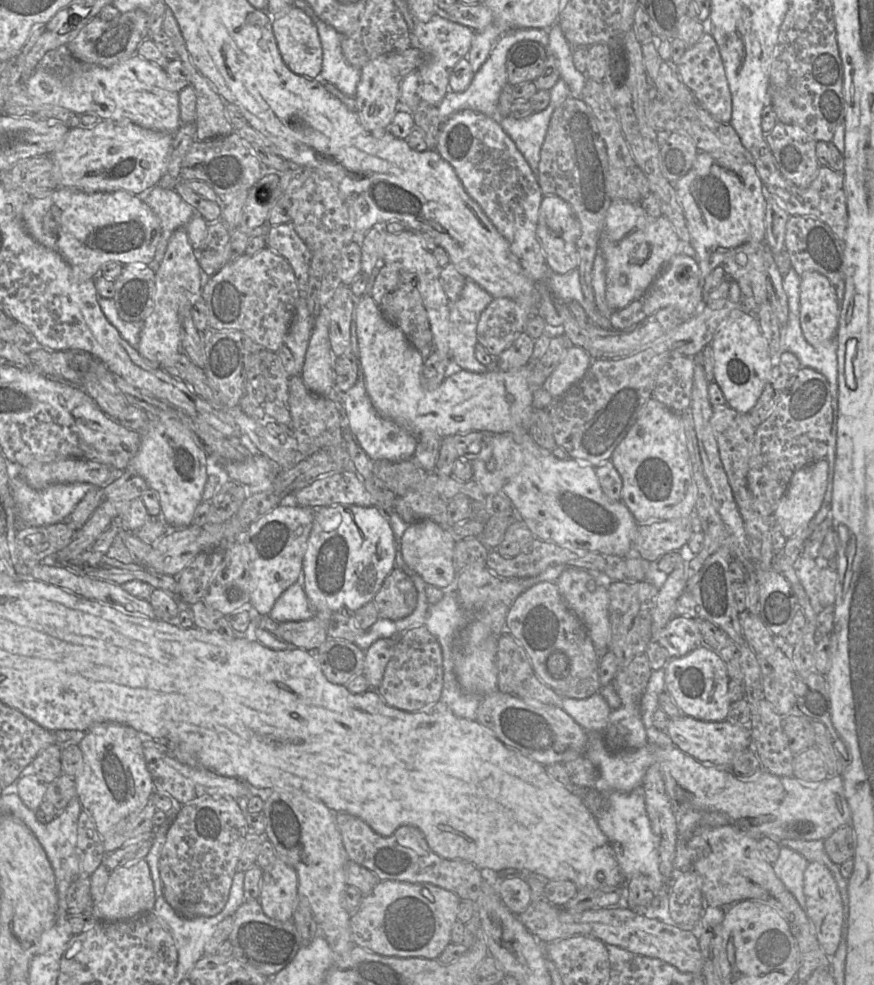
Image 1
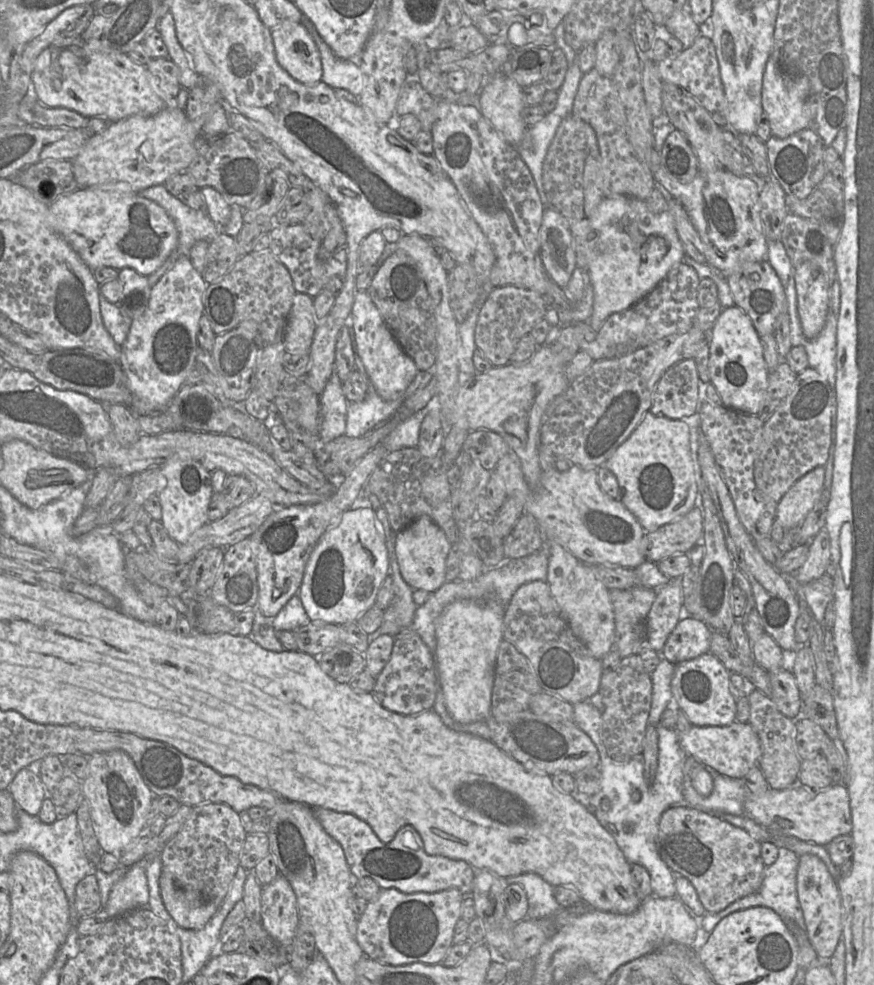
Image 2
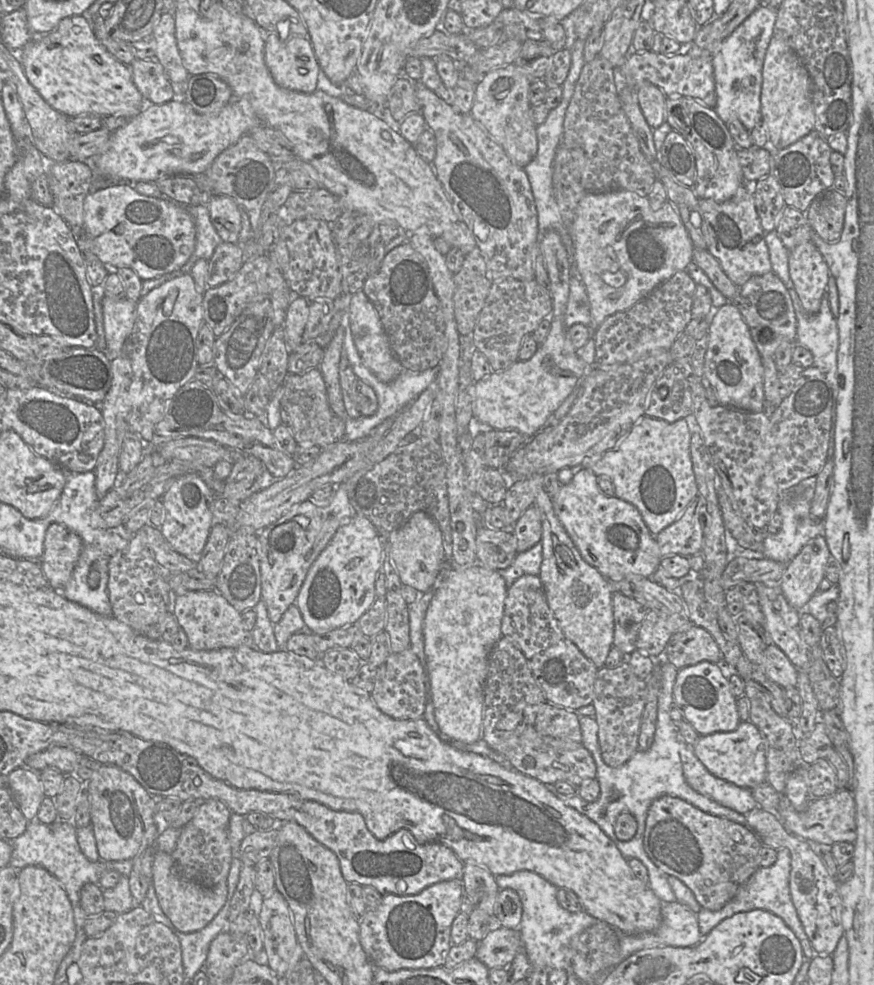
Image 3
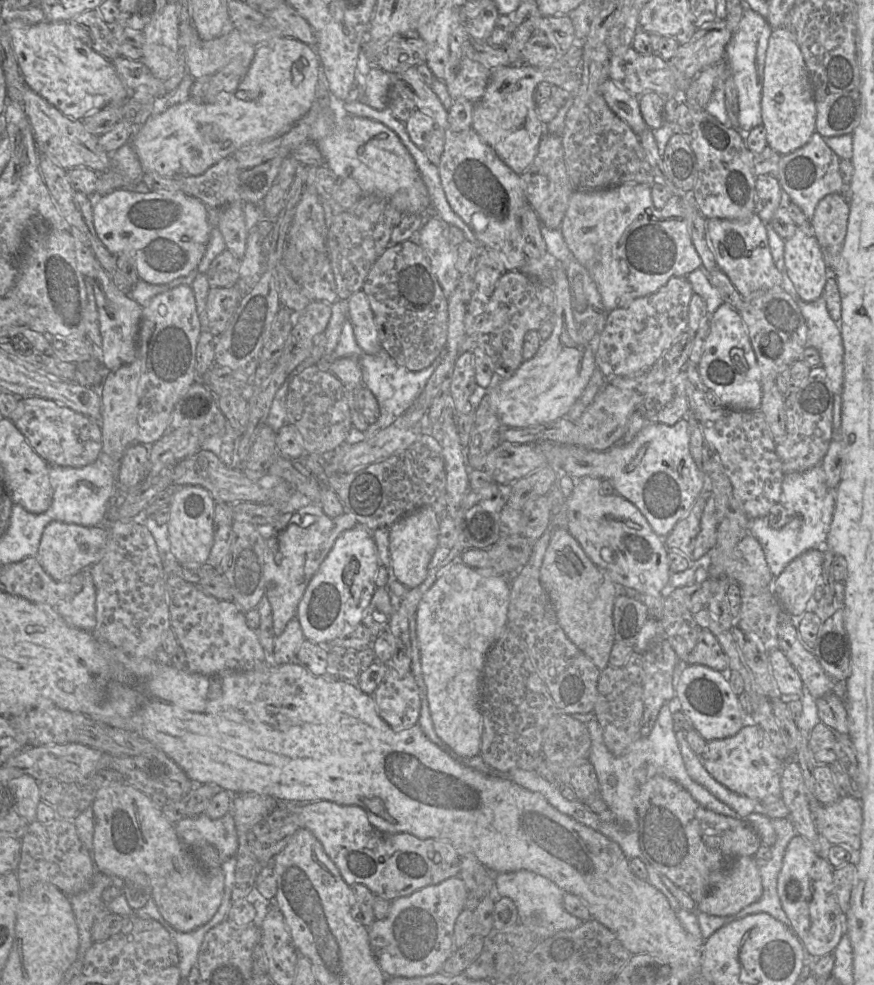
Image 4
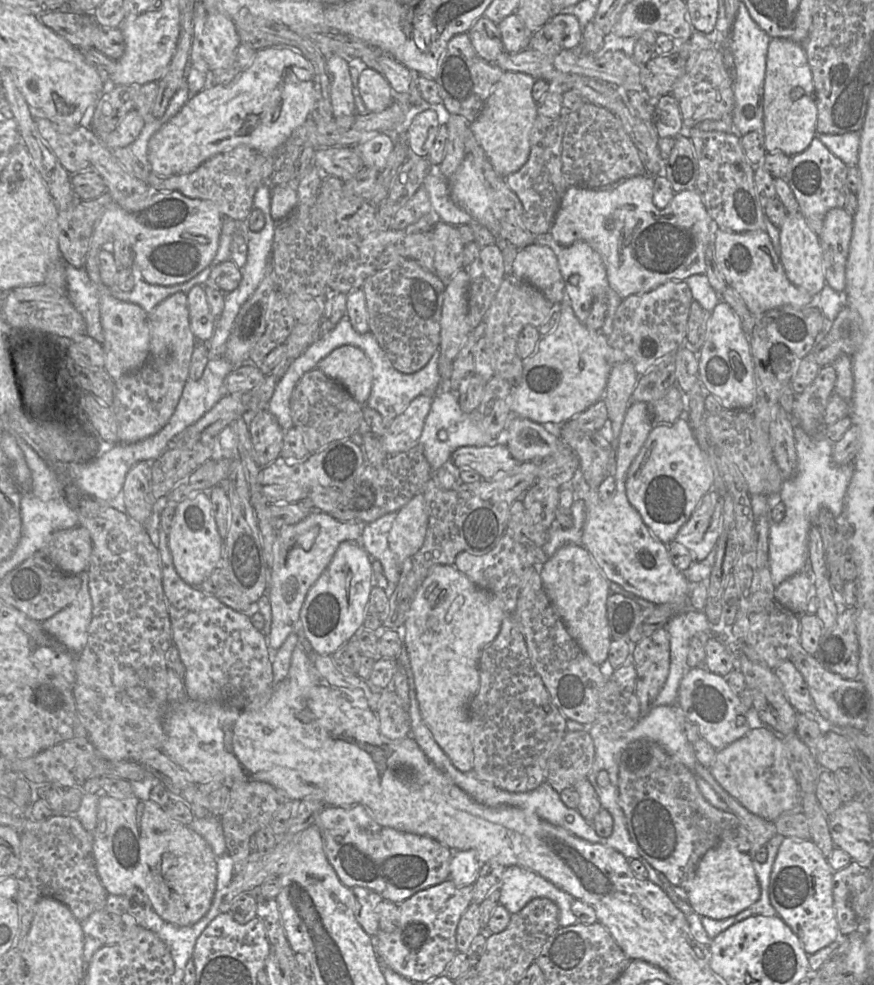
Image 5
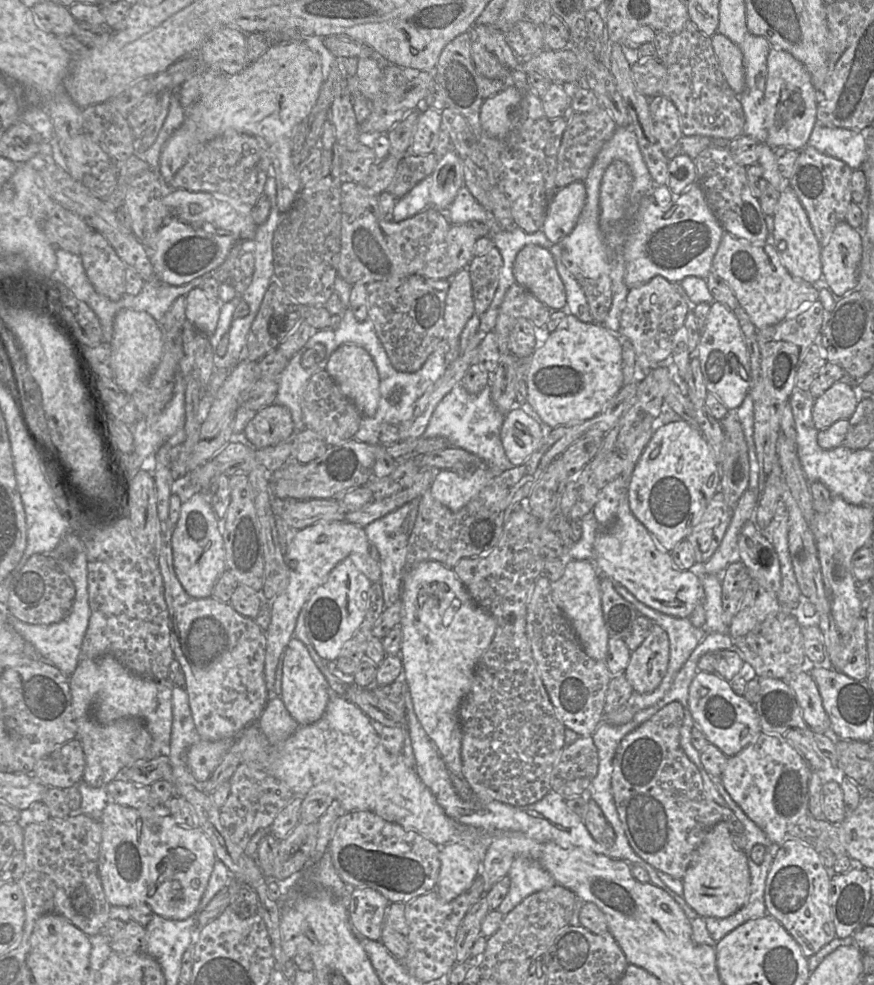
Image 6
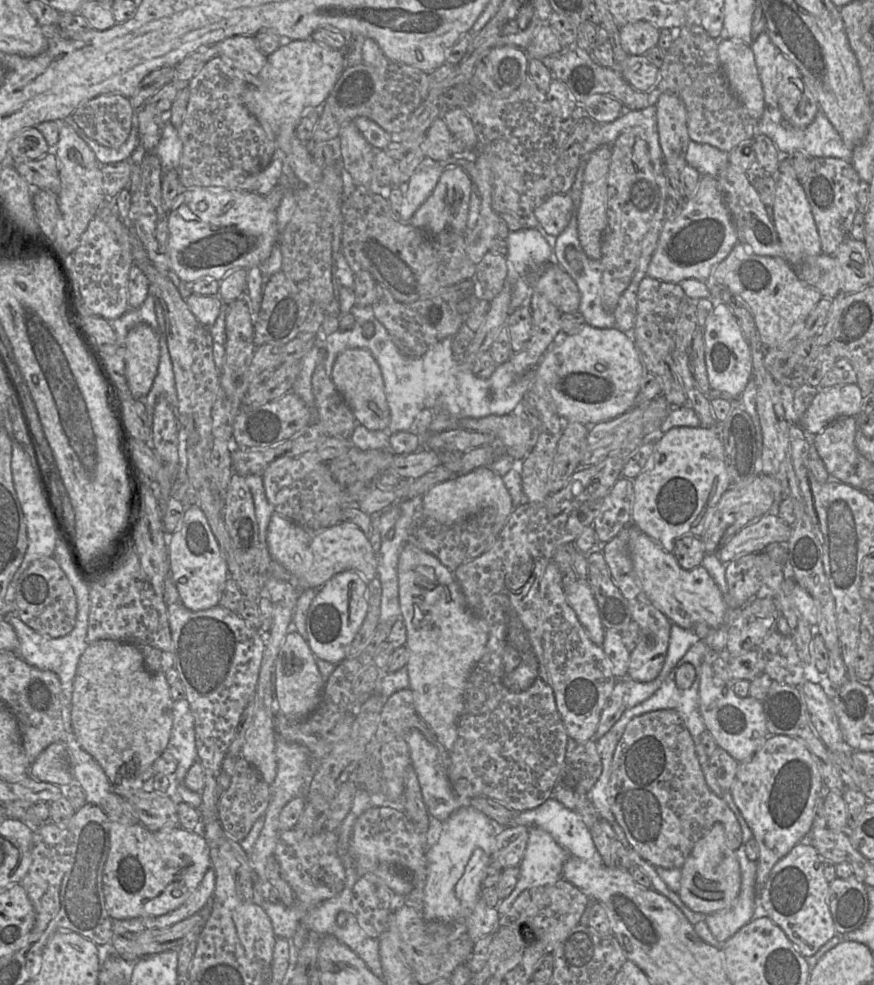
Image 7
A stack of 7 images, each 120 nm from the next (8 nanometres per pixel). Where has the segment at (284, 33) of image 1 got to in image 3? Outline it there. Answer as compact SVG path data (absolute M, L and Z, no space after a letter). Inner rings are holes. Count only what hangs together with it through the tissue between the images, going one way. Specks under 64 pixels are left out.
M278 31L264 33L264 60L275 83L292 91L315 92L320 66L311 41L299 36L281 40Z

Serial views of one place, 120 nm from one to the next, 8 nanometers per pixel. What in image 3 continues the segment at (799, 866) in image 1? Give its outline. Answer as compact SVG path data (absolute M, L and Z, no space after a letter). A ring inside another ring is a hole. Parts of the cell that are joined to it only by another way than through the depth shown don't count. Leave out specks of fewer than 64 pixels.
M778 849L777 860L775 861L775 863L769 867L759 867L757 871L750 877L750 879L740 887L735 897L730 900L722 909L708 910L702 908L697 913L701 934L703 936L706 936L722 920L729 918L736 913L751 911L754 909L763 909L772 912L773 914L781 917L784 920L786 925L793 931L793 933L799 940L805 959L810 960L815 955L815 952L804 931L791 898L789 886L790 870L791 855L789 849Z

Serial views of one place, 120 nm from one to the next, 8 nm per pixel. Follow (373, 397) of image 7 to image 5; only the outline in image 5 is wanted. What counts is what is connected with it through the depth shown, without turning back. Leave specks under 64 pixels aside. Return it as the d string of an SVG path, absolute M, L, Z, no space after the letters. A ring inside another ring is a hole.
M343 345L322 359L317 369L341 384L356 402L366 405L372 390L372 365L366 354L352 345Z

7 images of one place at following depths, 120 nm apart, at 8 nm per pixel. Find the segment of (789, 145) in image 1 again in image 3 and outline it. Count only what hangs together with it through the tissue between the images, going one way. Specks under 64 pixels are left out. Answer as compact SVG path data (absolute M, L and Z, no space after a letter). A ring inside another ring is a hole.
M814 130L801 140L782 150L772 150L772 174L782 188L786 205L807 212L813 200L834 188L835 174L830 164L832 149L826 138Z

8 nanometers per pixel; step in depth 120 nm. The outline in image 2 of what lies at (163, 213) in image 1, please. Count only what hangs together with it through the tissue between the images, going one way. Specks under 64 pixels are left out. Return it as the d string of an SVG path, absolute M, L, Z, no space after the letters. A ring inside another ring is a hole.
M164 184L150 186L139 194L160 205L172 218L178 230L178 244L172 254L148 277L150 287L155 285L180 256L189 257L191 247L199 240L211 242L221 231L207 212L195 210L173 196Z

